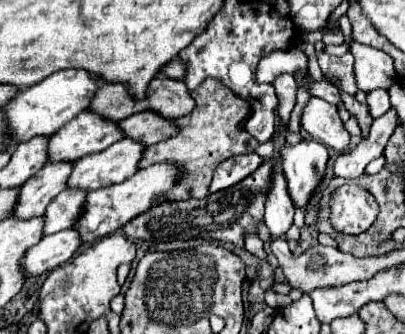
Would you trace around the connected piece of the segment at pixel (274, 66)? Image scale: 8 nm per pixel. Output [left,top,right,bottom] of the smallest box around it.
[256,48,306,82]

